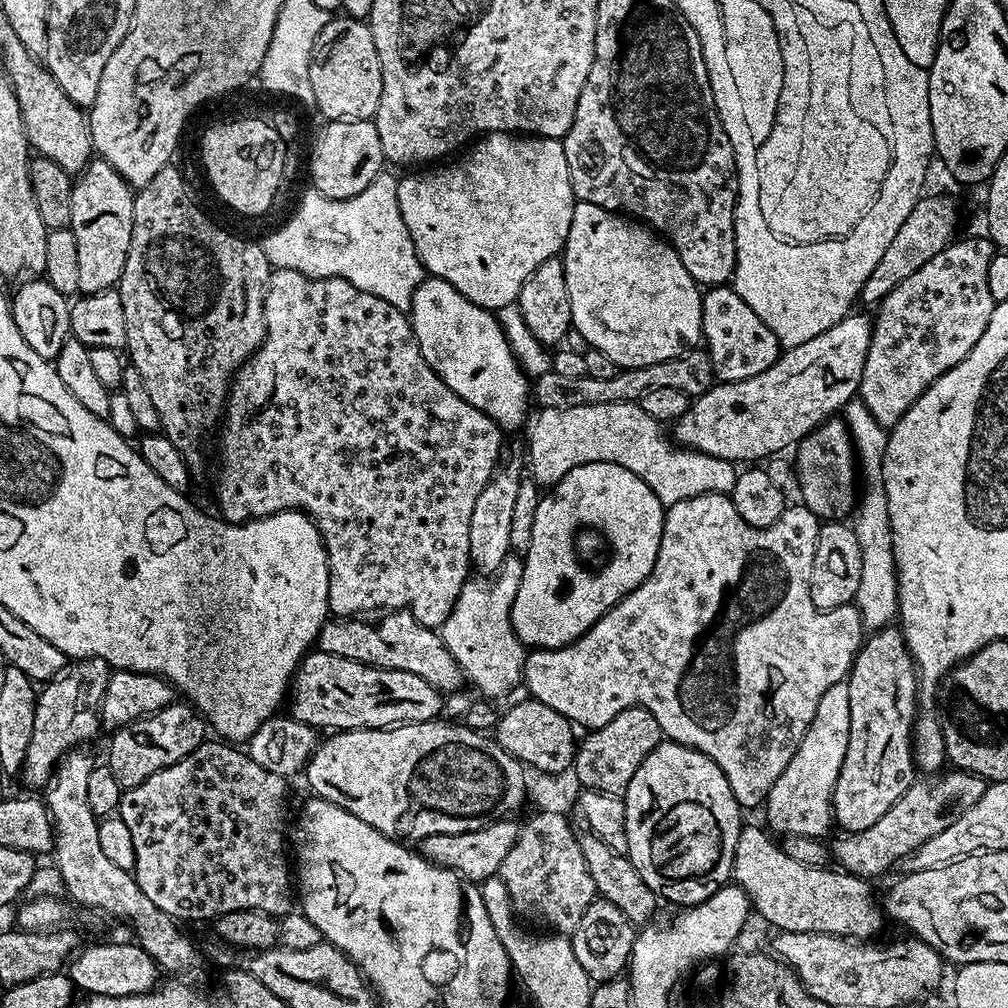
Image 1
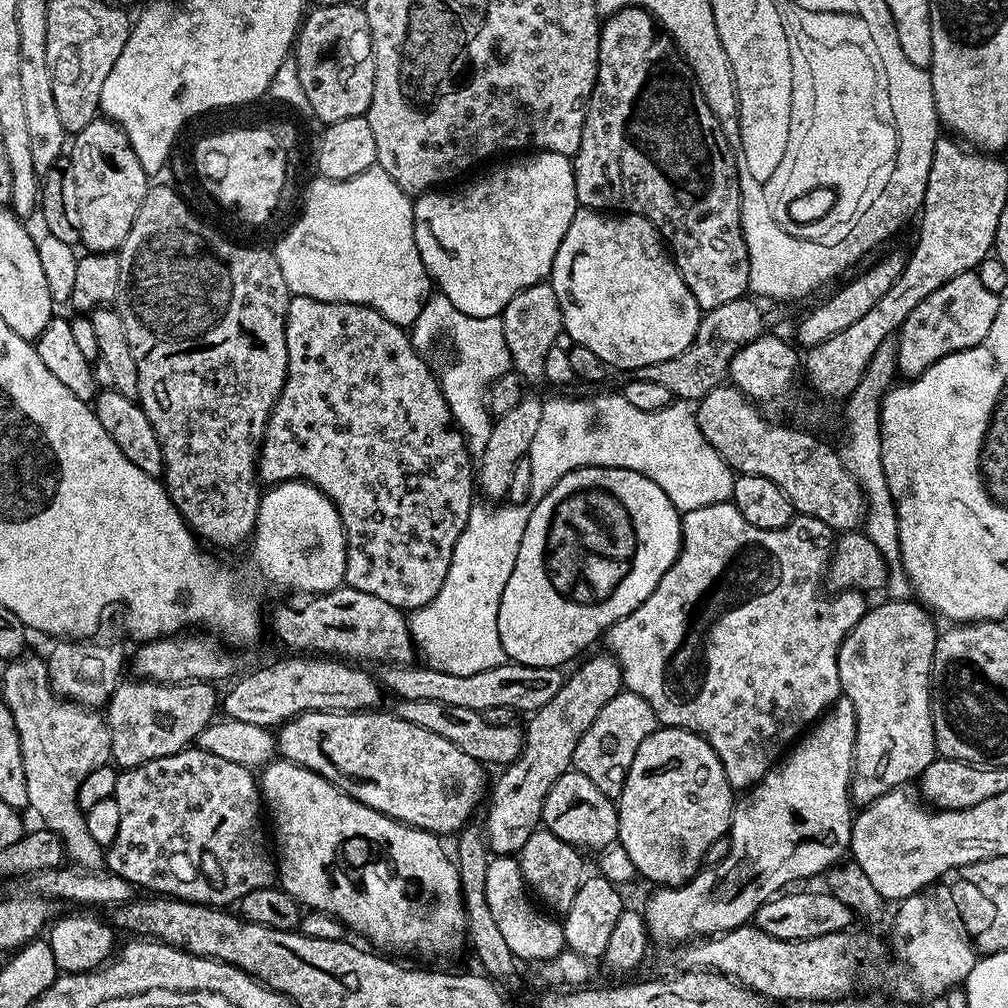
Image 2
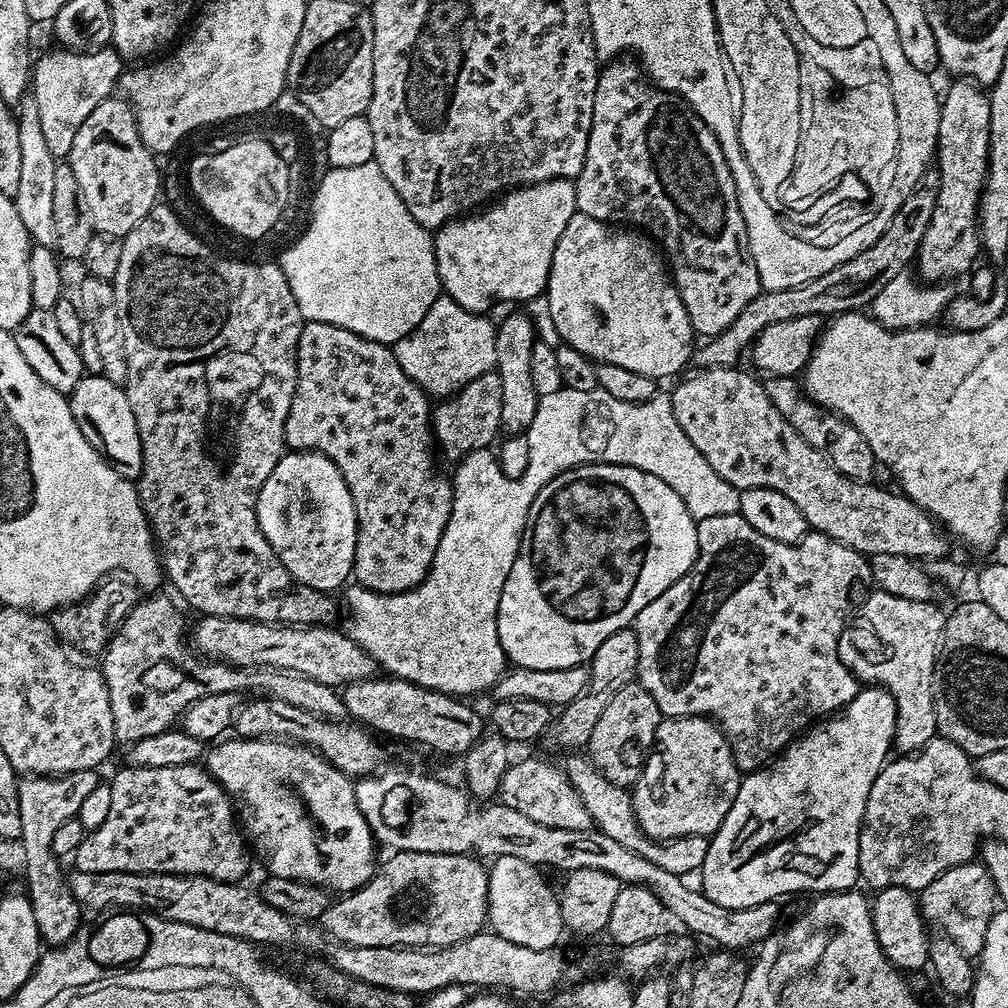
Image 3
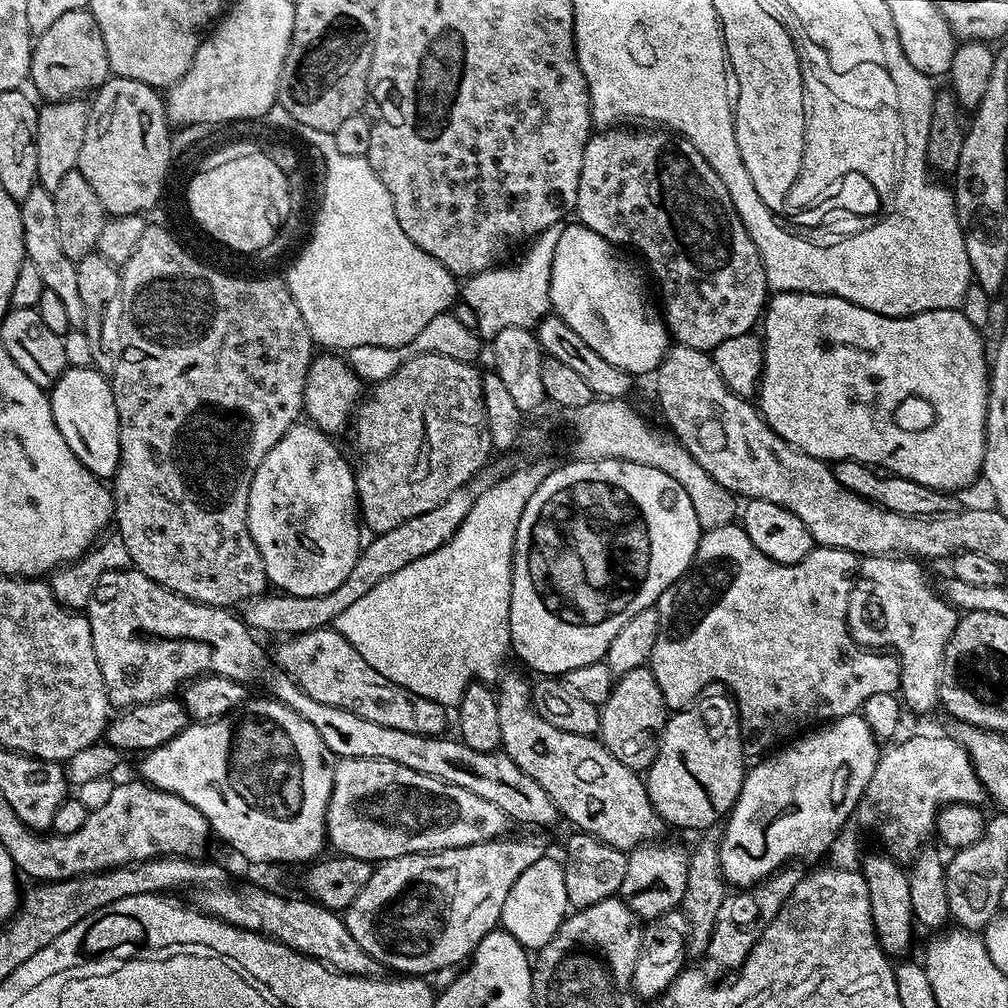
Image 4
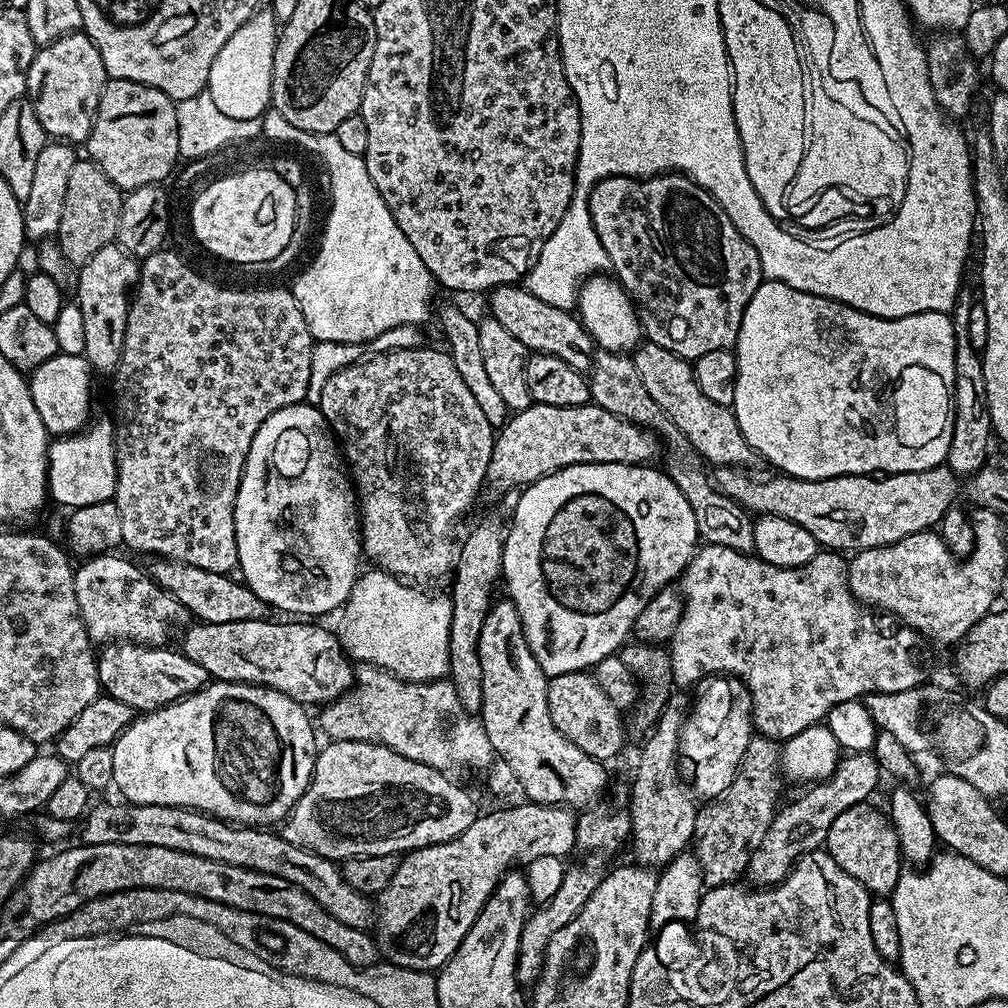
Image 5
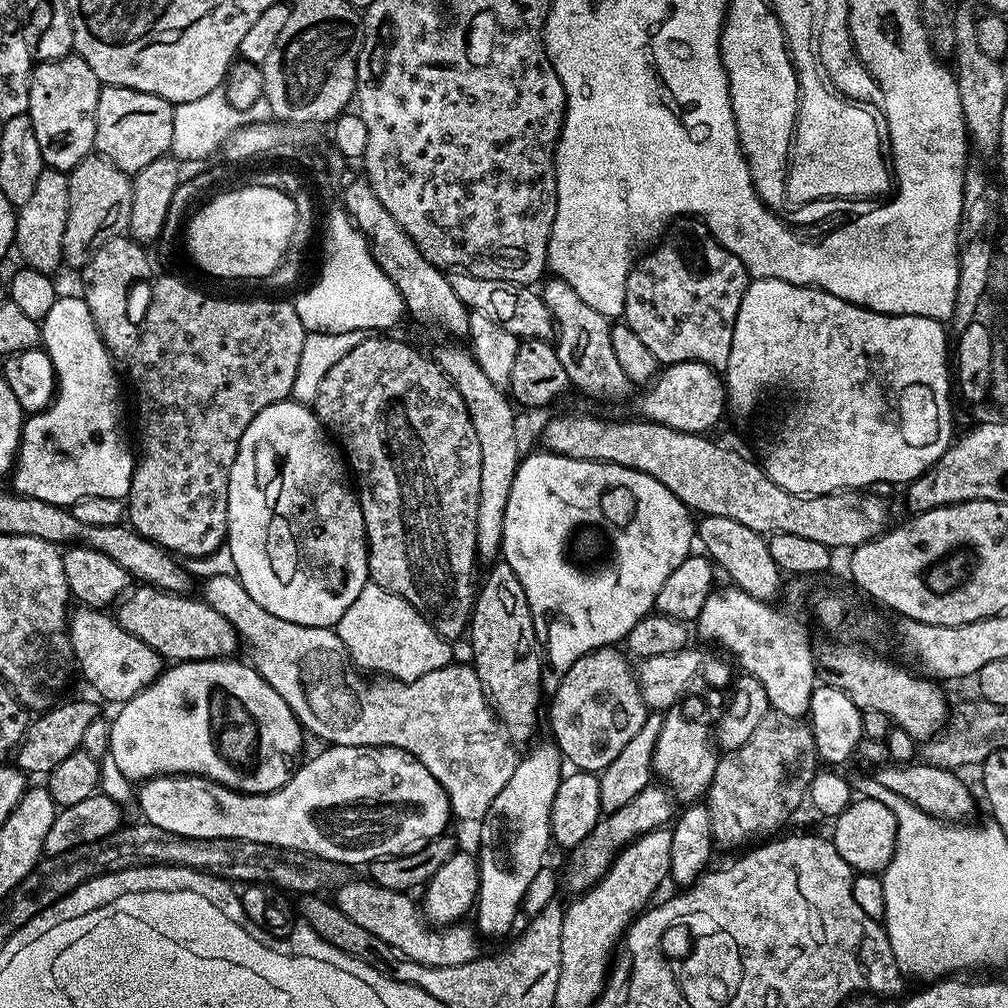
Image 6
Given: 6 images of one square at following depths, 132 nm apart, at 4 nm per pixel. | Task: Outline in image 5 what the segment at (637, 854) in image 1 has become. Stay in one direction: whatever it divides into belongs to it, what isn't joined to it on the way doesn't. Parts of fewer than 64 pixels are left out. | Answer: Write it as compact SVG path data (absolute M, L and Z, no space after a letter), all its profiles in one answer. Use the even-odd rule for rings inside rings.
M727 674L709 675L700 690L700 697L697 698L692 713L687 713L684 729L680 731L680 770L690 781L690 787L697 797L711 798L722 794L726 786L730 786L730 782L736 777L736 769L740 767L746 754L746 746L753 738L752 695L737 676Z

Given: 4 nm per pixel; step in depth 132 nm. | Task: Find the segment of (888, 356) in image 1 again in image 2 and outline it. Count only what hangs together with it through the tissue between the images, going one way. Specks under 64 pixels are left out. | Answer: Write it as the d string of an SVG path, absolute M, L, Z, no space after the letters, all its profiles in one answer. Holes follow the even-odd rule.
M975 270L958 274L958 278L950 278L946 286L938 286L930 298L922 298L922 302L910 310L906 322L902 322L895 333L894 351L899 375L915 378L934 366L934 362L978 346L978 342L990 334L990 325L994 323L994 314L998 314L1000 301L997 293L982 286L982 278L978 278Z

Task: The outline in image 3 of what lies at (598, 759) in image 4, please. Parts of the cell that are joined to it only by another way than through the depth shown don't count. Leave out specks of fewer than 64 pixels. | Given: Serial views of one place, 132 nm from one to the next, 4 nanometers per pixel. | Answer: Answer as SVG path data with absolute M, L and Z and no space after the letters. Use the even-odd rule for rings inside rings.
M568 754L562 763L562 771L568 777L569 782L578 791L582 798L583 805L589 811L593 825L608 838L613 838L628 850L638 854L656 866L667 870L675 876L681 878L697 873L703 866L706 854L709 850L709 839L702 835L680 836L678 839L668 841L658 841L651 839L645 834L636 822L635 803L631 793L624 788L610 783L602 773L600 773L592 761L584 754Z

